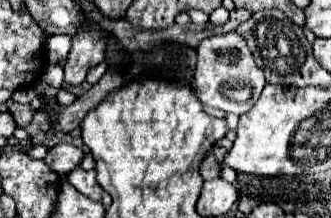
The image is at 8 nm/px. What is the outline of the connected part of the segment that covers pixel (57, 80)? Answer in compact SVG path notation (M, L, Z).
M50 64L47 66L43 79L52 87L59 89L63 83L63 66L60 64Z

